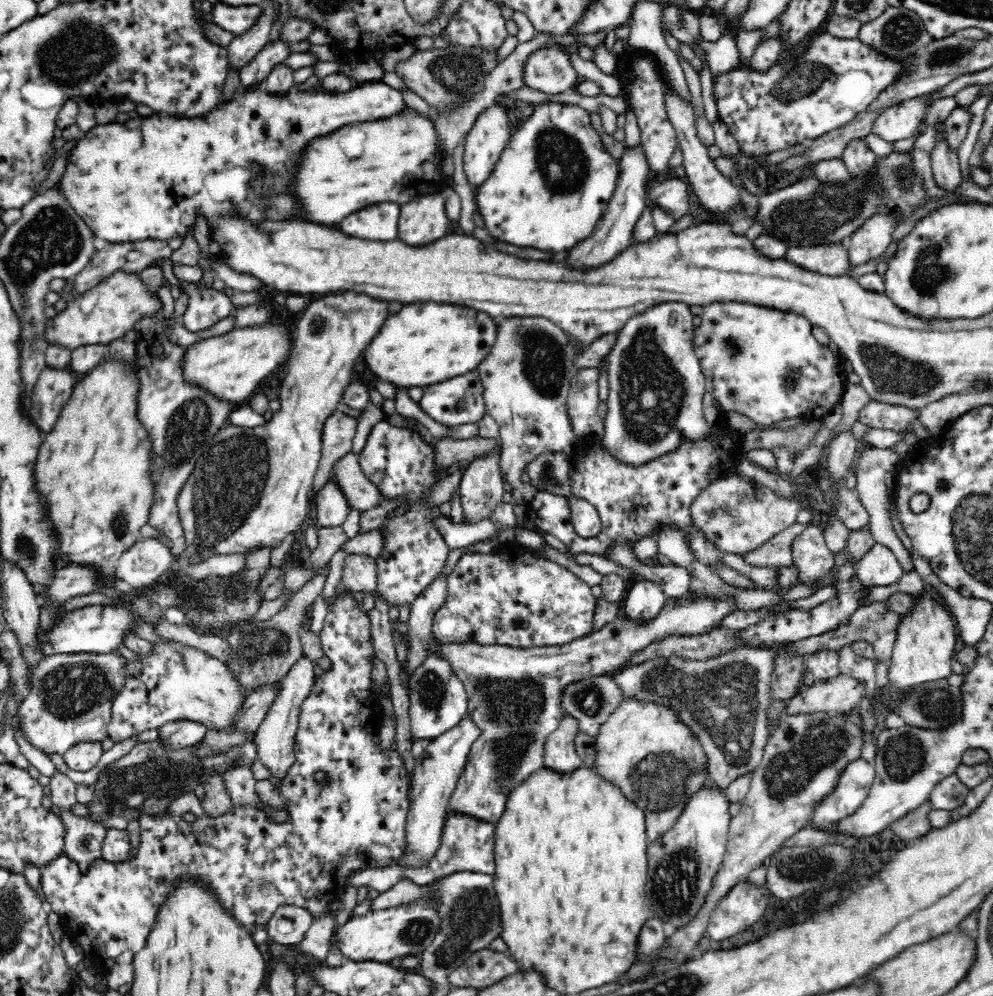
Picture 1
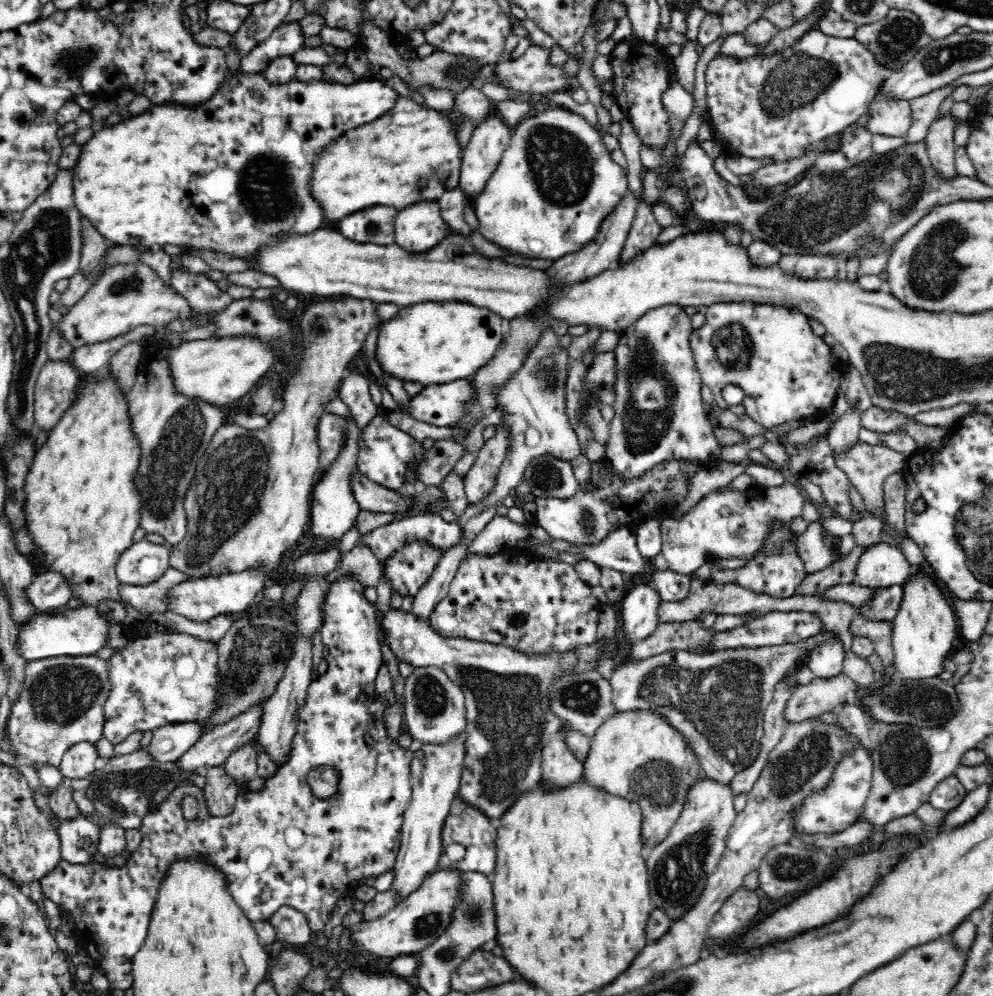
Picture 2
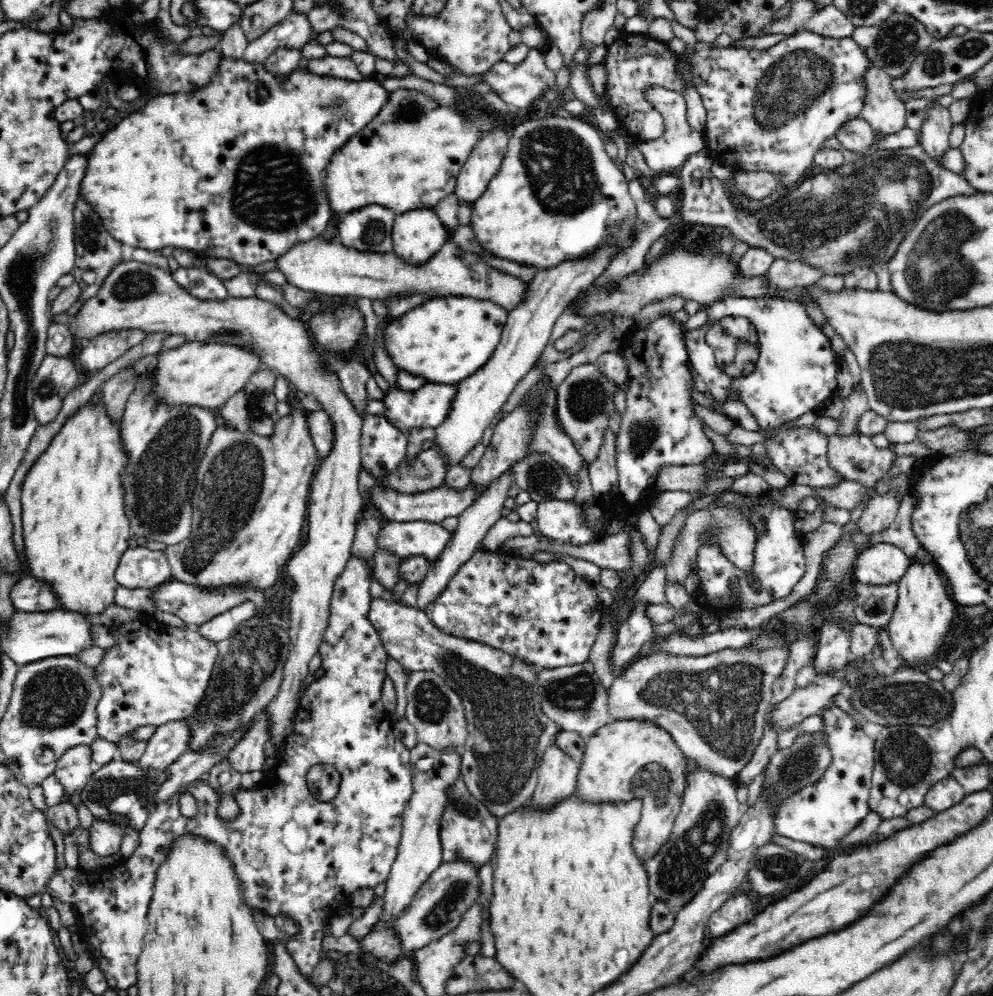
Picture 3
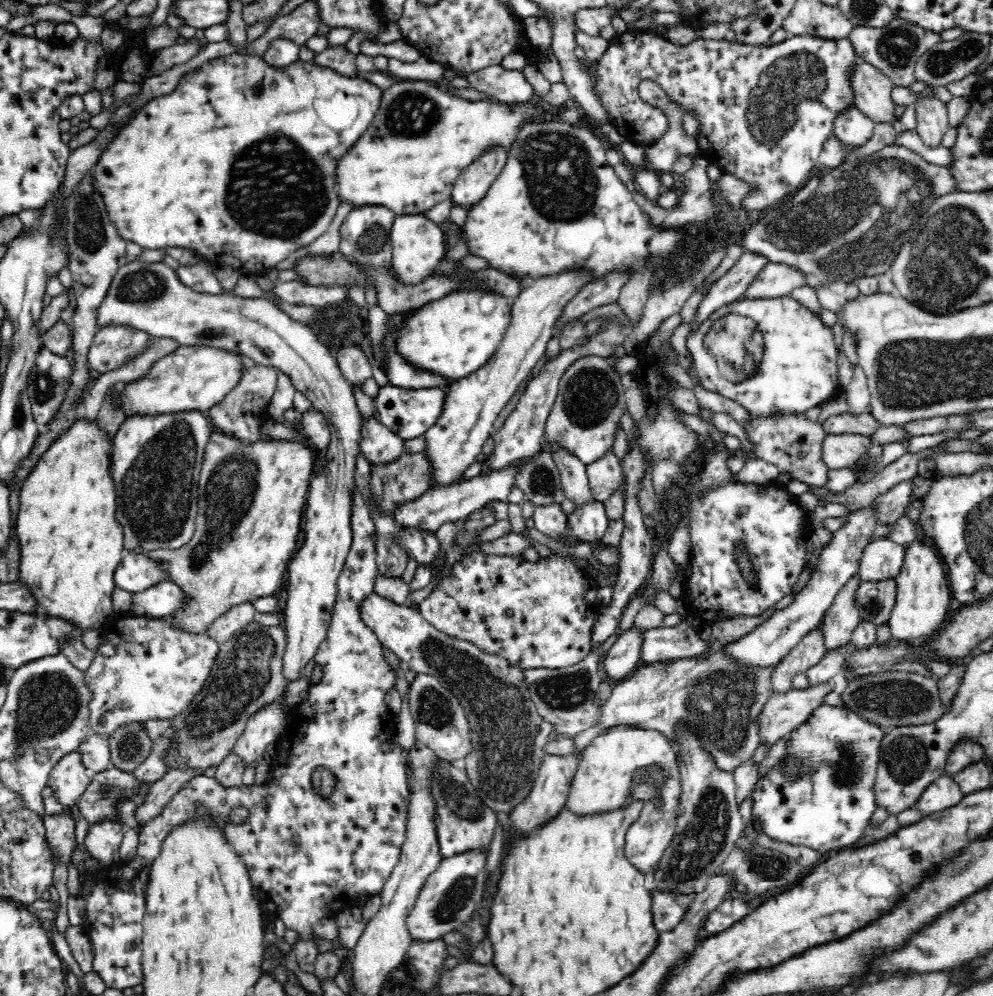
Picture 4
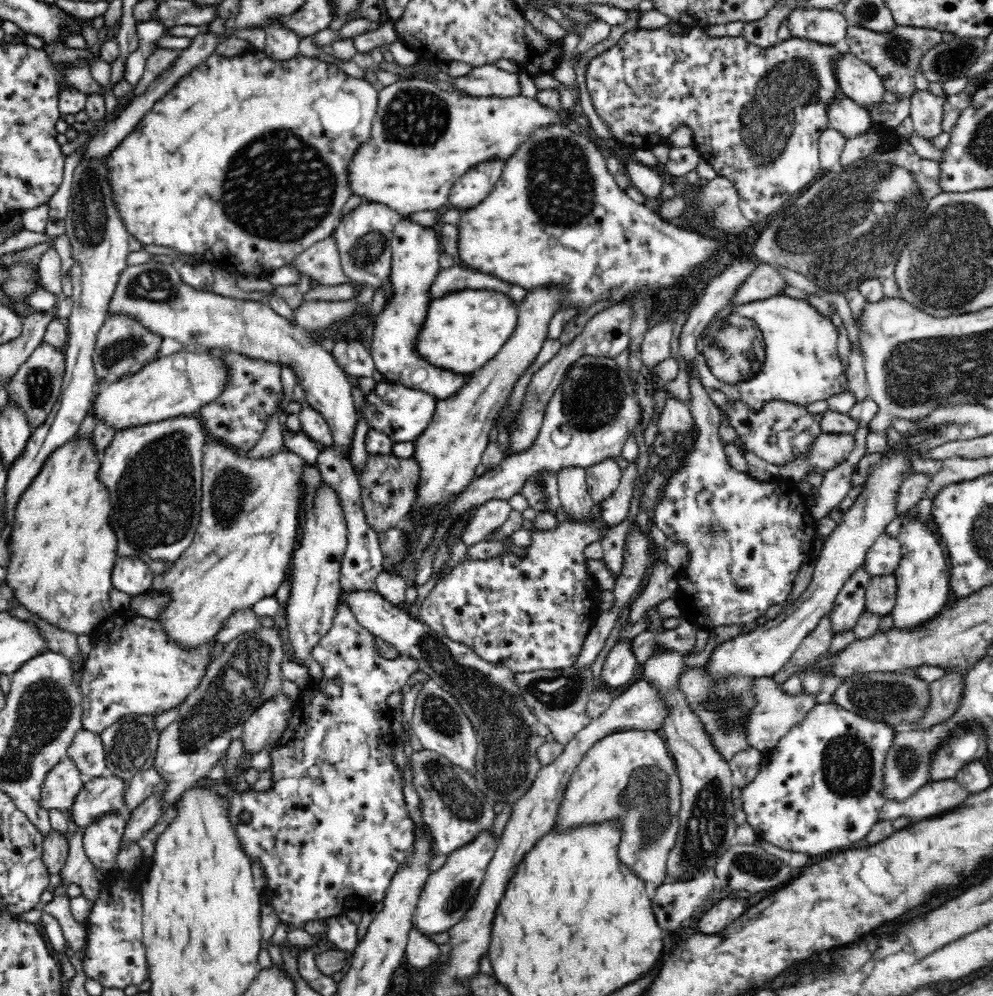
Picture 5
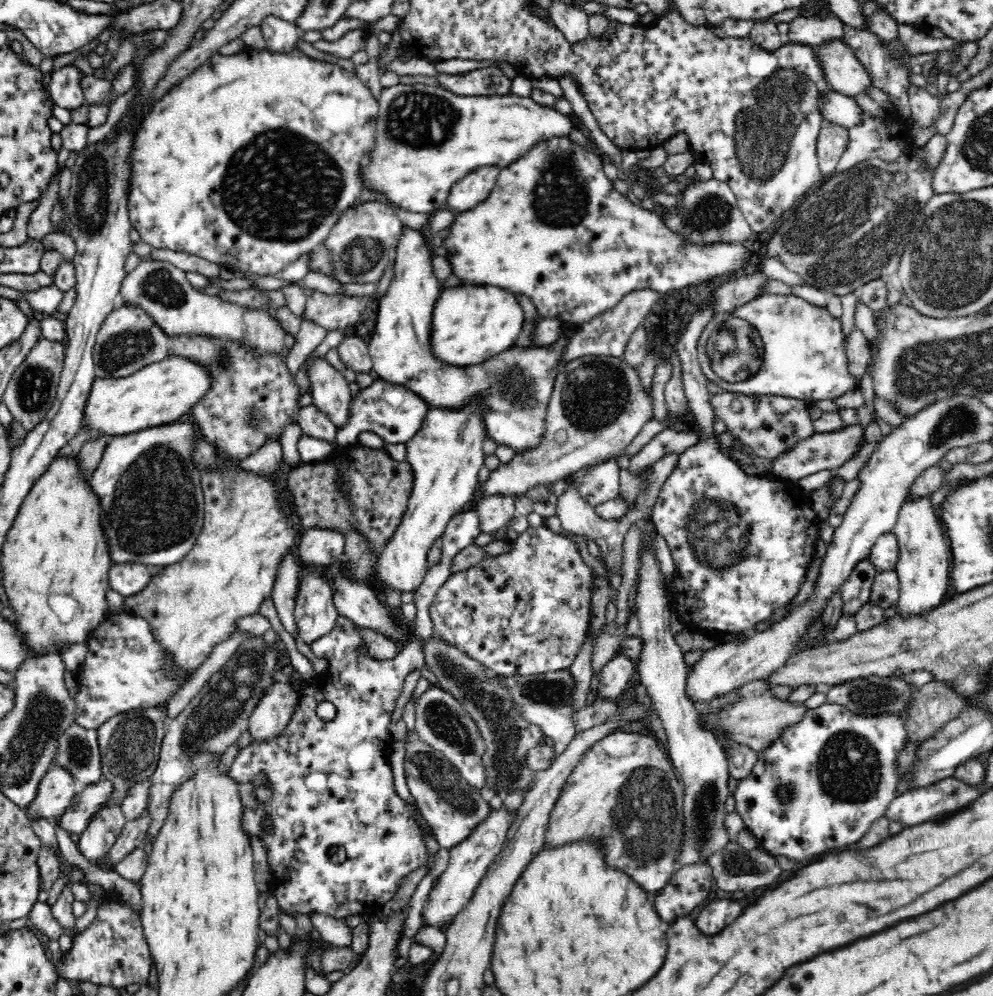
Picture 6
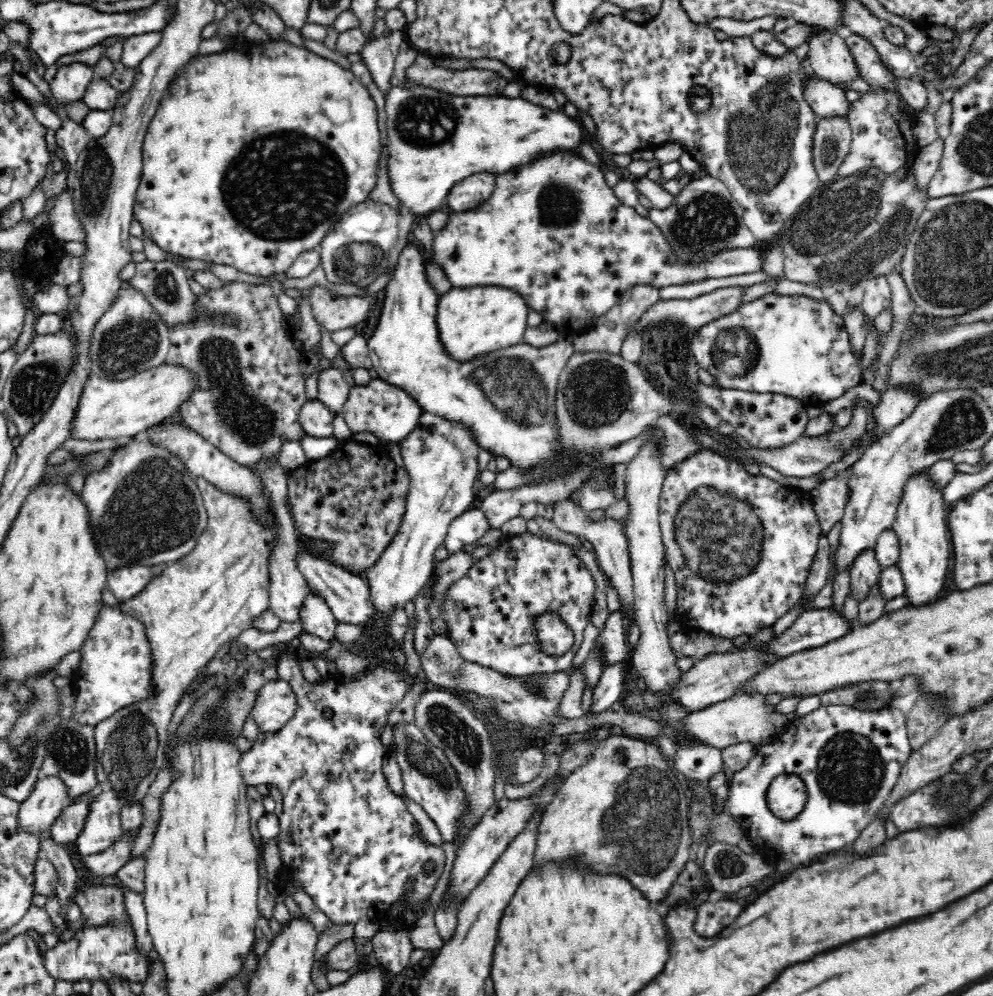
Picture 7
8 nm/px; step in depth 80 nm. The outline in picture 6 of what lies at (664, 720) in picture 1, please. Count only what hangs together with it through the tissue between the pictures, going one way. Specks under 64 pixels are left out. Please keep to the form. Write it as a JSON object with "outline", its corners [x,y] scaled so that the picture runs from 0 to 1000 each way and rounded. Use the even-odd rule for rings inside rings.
{"outline":[[[623,734],[621,736],[613,737],[602,743],[600,747],[593,751],[592,755],[588,757],[586,763],[580,767],[580,771],[576,773],[576,777],[572,779],[570,787],[566,789],[566,795],[554,815],[554,821],[552,821],[552,829],[550,829],[550,835],[548,835],[548,852],[559,852],[567,850],[574,846],[581,846],[584,844],[598,844],[602,848],[606,848],[606,858],[608,858],[608,865],[612,870],[618,872],[624,872],[628,878],[636,881],[636,884],[645,889],[652,897],[662,899],[677,882],[677,879],[681,876],[684,867],[684,857],[686,854],[686,845],[688,844],[689,833],[689,790],[685,785],[680,771],[677,769],[674,757],[671,752],[663,746],[663,743],[653,738],[647,738],[644,736],[631,736]]]}

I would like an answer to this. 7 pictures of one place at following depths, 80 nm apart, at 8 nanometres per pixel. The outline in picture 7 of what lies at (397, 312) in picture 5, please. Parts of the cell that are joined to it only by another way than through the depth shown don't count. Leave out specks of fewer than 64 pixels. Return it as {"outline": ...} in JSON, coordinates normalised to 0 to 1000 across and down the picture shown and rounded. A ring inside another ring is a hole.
{"outline":[[[415,239],[405,250],[400,261],[399,273],[395,281],[388,287],[389,297],[386,313],[380,329],[370,341],[375,367],[381,373],[381,380],[411,395],[425,414],[441,417],[455,425],[461,425],[469,431],[477,445],[484,452],[490,452],[495,458],[511,460],[523,474],[530,478],[541,474],[539,484],[534,488],[552,488],[559,481],[576,479],[587,467],[602,462],[604,454],[585,456],[585,452],[571,454],[563,440],[560,420],[560,397],[564,374],[579,353],[577,342],[566,341],[546,349],[540,349],[530,343],[512,349],[497,351],[491,355],[477,357],[465,362],[455,359],[443,341],[440,328],[441,294],[435,290],[428,275],[428,253]]]}

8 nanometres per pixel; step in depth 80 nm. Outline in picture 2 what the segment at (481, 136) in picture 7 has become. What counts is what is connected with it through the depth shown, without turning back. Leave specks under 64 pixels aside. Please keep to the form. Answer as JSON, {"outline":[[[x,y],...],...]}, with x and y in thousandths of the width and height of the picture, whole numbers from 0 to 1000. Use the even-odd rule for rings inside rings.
{"outline":[[[401,94],[397,106],[387,112],[383,119],[348,133],[348,137],[326,149],[314,175],[314,195],[324,205],[328,219],[340,222],[377,205],[391,206],[402,212],[420,203],[441,203],[447,193],[462,187],[463,163],[468,148],[463,147],[460,130],[461,126],[450,112]]]}

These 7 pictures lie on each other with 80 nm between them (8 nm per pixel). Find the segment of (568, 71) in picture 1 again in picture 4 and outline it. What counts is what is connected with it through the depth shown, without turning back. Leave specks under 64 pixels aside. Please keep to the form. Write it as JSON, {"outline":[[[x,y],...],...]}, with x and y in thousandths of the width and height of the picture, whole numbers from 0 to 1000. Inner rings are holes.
{"outline":[[[505,65],[471,73],[469,79],[473,88],[503,102],[532,102],[539,94],[526,71],[509,70]]]}

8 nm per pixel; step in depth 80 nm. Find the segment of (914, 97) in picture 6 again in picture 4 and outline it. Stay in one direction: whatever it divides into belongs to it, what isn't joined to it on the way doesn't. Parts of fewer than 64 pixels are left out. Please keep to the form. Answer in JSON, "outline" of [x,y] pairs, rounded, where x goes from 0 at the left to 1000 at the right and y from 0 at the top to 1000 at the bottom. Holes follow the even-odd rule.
{"outline":[[[924,95],[920,102],[923,135],[935,147],[947,147],[951,135],[956,131],[952,102],[941,96]]]}

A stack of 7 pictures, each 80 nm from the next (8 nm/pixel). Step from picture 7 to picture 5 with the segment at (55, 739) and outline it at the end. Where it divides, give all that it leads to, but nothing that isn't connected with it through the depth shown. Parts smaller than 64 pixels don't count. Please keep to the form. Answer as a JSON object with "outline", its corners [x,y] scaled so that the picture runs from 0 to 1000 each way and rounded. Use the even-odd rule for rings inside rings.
{"outline":[[[81,731],[66,754],[66,761],[73,762],[75,768],[85,779],[91,781],[109,780],[107,758],[101,737]]]}

